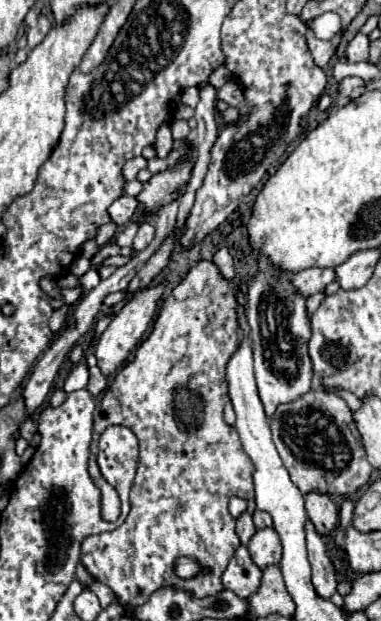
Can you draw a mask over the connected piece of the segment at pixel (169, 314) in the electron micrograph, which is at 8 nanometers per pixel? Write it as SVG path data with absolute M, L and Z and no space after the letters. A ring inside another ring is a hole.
M198 261L164 299L150 335L136 347L134 359L114 375L112 385L104 391L100 407L94 413L94 437L90 443L88 471L102 491L102 515L118 515L120 499L118 493L110 489L108 481L104 481L96 465L100 435L110 425L124 425L134 431L140 443L138 471L130 489L132 507L126 521L114 531L86 537L80 557L80 563L86 567L86 571L96 581L108 585L124 605L142 605L156 589L164 585L194 591L196 597L208 597L224 589L220 577L228 567L236 547L240 545L240 539L234 531L236 521L228 513L228 501L232 495L254 499L252 461L248 461L236 429L222 417L224 403L228 401L228 383L224 381L226 363L228 357L236 353L236 345L240 345L236 307L238 303L230 281L222 277L212 261ZM178 557L192 557L200 567L210 567L210 573L198 573L192 579L180 579L174 571Z

